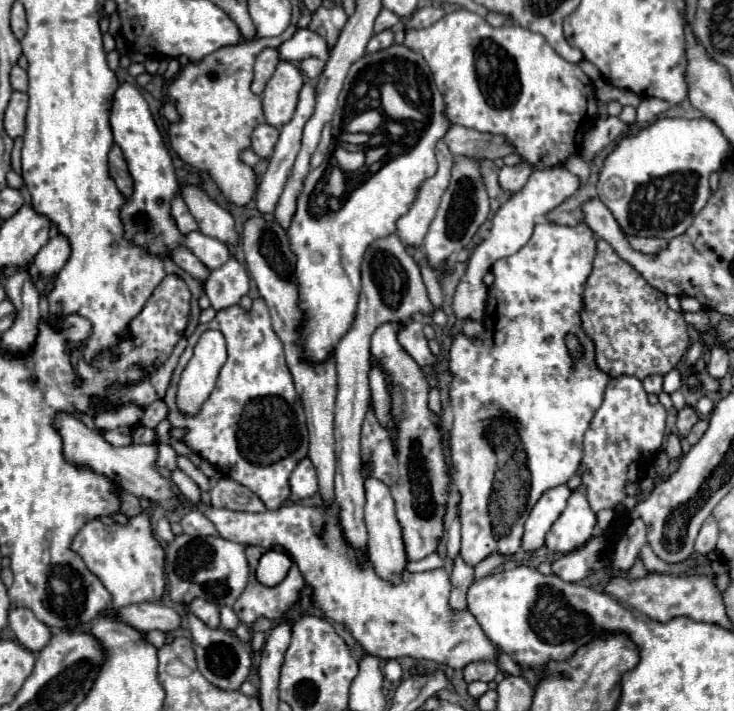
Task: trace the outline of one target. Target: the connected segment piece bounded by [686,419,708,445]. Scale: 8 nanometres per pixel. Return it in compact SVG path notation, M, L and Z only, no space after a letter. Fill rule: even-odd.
M700 419L700 421L692 427L692 431L688 433L688 437L686 437L686 439L688 439L688 443L690 443L690 445L694 445L694 443L704 435L704 431L706 431L706 429L708 429L708 419Z

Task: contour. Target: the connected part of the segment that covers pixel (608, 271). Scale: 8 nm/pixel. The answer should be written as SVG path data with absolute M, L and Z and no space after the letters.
M598 239L594 269L586 281L582 329L596 345L596 365L610 377L666 375L688 349L682 313L672 311L666 305L666 295L654 289L604 239Z

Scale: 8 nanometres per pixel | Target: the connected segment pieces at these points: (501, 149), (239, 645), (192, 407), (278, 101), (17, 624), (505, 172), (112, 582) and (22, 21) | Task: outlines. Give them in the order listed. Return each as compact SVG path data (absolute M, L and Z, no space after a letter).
M452 125L444 135L444 143L454 155L472 159L498 159L514 153L504 137L492 137L490 133L478 133L462 125Z
M188 617L188 625L192 631L192 647L196 651L196 661L200 673L220 689L240 689L250 673L250 651L244 641L240 641L232 631L226 629L208 629L200 619Z
M204 331L194 347L182 379L178 383L178 409L194 417L210 397L218 373L226 361L226 343L220 331Z
M280 61L262 95L262 107L268 125L280 129L292 119L300 85L304 85L304 75L300 69L288 61Z
M12 607L8 613L8 625L18 641L30 651L40 651L52 637L52 631L26 607Z
M520 163L520 165L514 165L514 167L502 167L500 169L500 175L498 175L498 181L500 181L500 187L506 191L506 193L510 193L510 195L514 195L514 193L518 193L524 185L526 185L526 181L528 181L528 177L530 177L530 173L532 173L534 169L528 165L528 163Z
M146 511L132 517L128 525L104 525L100 519L88 521L72 539L72 551L84 559L86 567L112 593L110 607L158 601L164 593L164 549L152 537L150 515Z
M14 1L10 19L12 19L12 33L16 35L16 39L22 39L26 33L26 13L24 13L24 7L20 1Z

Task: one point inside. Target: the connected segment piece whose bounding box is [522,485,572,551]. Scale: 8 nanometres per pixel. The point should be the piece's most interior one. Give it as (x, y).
(551, 504)

